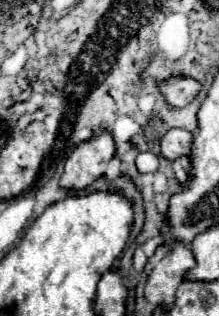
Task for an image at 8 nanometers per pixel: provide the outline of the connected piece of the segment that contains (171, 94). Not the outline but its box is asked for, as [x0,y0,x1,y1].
[158,76,202,108]

